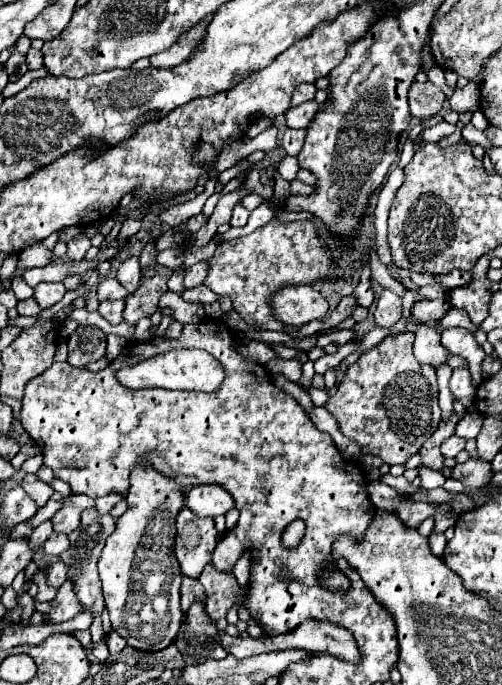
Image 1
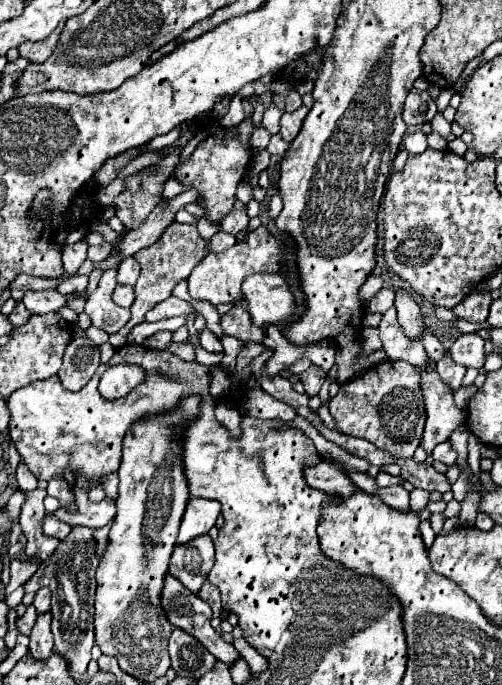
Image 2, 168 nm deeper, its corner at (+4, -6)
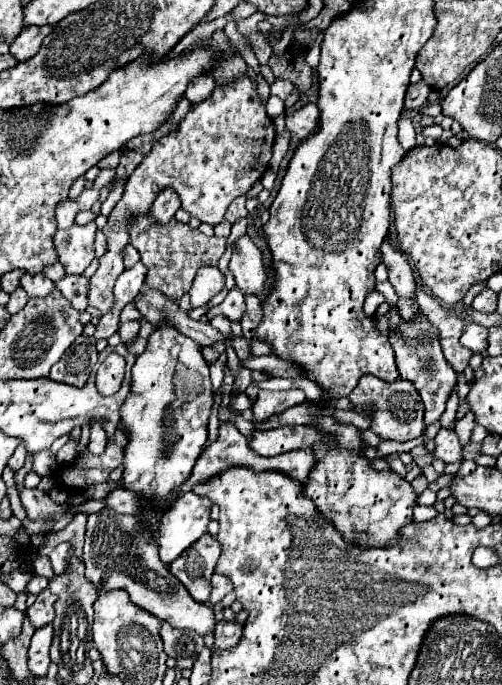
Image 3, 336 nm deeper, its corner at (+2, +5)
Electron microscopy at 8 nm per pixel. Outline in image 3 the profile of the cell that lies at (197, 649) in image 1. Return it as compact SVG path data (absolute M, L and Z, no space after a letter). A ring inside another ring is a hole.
M169 623L161 625L161 639L165 653L177 661L177 669L191 669L199 651L205 647L201 635L175 629Z

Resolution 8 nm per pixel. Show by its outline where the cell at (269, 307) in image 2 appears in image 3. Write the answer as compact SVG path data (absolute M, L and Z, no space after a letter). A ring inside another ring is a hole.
M243 235L233 243L229 271L233 273L237 287L245 295L259 295L259 291L265 289L269 269L263 265L261 251L247 235Z

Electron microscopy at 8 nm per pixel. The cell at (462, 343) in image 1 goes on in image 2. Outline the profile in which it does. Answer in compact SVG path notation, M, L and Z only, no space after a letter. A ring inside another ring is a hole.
M461 334L449 348L449 356L465 368L483 368L485 364L485 340L477 334Z

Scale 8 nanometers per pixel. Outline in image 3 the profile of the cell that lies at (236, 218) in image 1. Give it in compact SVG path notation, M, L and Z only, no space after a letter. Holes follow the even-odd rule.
M241 195L241 197L237 197L237 199L235 199L235 201L229 205L229 209L227 209L227 213L225 213L225 219L227 219L229 223L235 223L237 219L247 217L245 201L247 201L247 197L245 197L245 195Z

